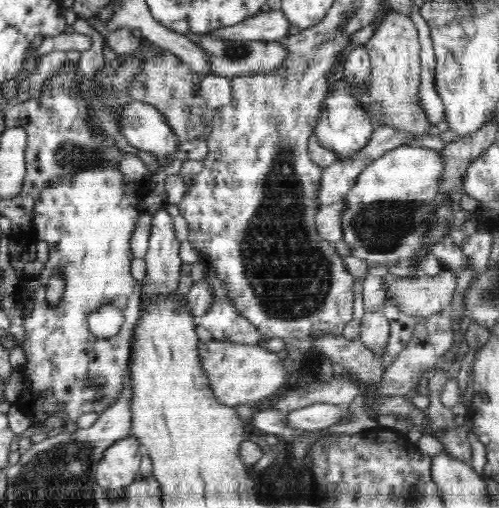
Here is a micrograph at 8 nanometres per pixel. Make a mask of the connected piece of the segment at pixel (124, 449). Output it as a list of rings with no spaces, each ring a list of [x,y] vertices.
[[[130,435],[113,443],[95,466],[98,486],[104,489],[121,489],[132,484],[139,473],[140,442]]]

